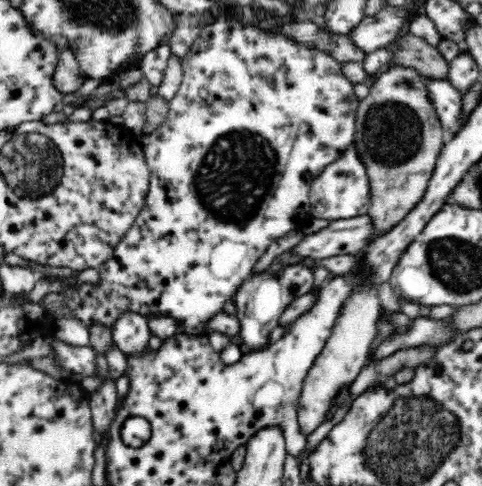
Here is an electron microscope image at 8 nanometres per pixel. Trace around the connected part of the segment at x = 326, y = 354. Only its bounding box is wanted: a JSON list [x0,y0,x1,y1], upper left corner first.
[296,248,382,437]

